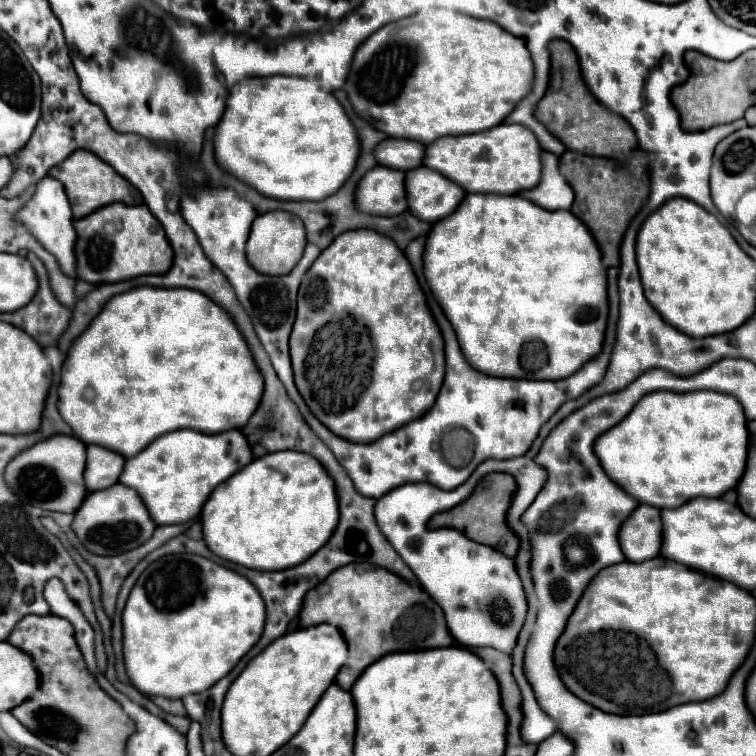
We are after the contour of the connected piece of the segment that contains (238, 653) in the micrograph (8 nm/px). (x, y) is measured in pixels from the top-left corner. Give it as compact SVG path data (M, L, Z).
M166 555L138 577L122 613L122 651L130 683L146 697L182 699L226 677L260 639L266 611L256 587L242 575L200 555Z

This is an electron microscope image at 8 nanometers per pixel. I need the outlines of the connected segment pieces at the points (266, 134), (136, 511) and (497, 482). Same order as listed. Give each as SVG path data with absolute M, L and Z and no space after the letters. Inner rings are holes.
M254 77L246 81L246 89L232 89L226 101L226 111L214 135L216 163L238 181L250 185L264 197L290 201L318 201L338 191L338 187L350 177L358 159L356 129L344 113L342 105L330 91L320 89L310 79L302 77Z
M120 483L100 491L92 491L84 499L80 509L74 513L74 521L72 521L72 531L76 533L80 543L94 555L118 555L136 549L146 539L150 539L154 529L156 523L150 519L136 491Z
M488 473L478 481L478 485L474 487L472 495L466 501L458 503L450 511L436 513L428 521L428 529L440 529L440 527L458 529L466 537L470 537L472 541L494 547L500 553L504 553L506 557L514 557L516 551L518 551L518 537L506 527L506 509L510 507L510 497L512 497L514 487L516 487L516 483L510 475L506 475L506 473Z

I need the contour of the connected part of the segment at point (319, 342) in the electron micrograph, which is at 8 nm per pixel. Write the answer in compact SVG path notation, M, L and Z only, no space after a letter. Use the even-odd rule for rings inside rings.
M370 229L346 231L344 235L338 235L332 241L332 245L326 247L320 253L320 257L312 263L312 267L306 271L306 275L300 283L296 321L306 321L306 323L294 323L294 331L290 333L290 361L292 361L292 371L294 371L294 383L296 383L296 389L300 391L302 399L304 399L304 403L312 411L312 415L324 427L328 427L334 435L338 435L346 441L352 441L352 443L372 443L372 441L380 439L382 435L422 417L434 405L438 391L442 387L442 379L444 379L444 341L442 341L442 335L440 335L436 321L432 319L432 315L426 307L426 297L424 297L424 293L416 281L416 275L414 275L408 259L404 257L404 253L400 249L396 249L396 243L392 239L388 239L376 231L370 231Z

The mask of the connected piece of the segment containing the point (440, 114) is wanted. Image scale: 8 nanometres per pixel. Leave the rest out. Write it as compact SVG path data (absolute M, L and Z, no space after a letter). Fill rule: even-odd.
M430 9L388 23L370 35L356 49L344 91L354 113L374 129L389 137L427 145L447 135L471 134L500 125L530 91L532 77L532 59L522 39L492 21L474 19L448 9Z

